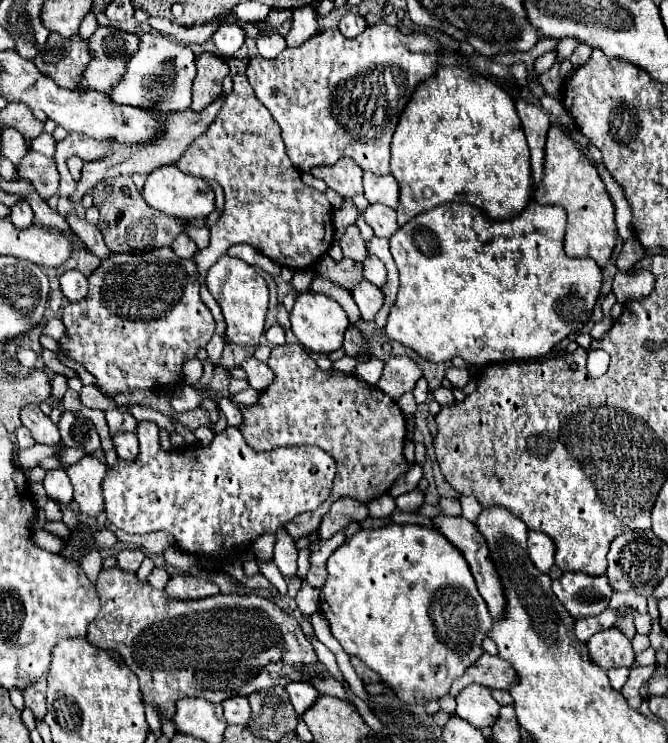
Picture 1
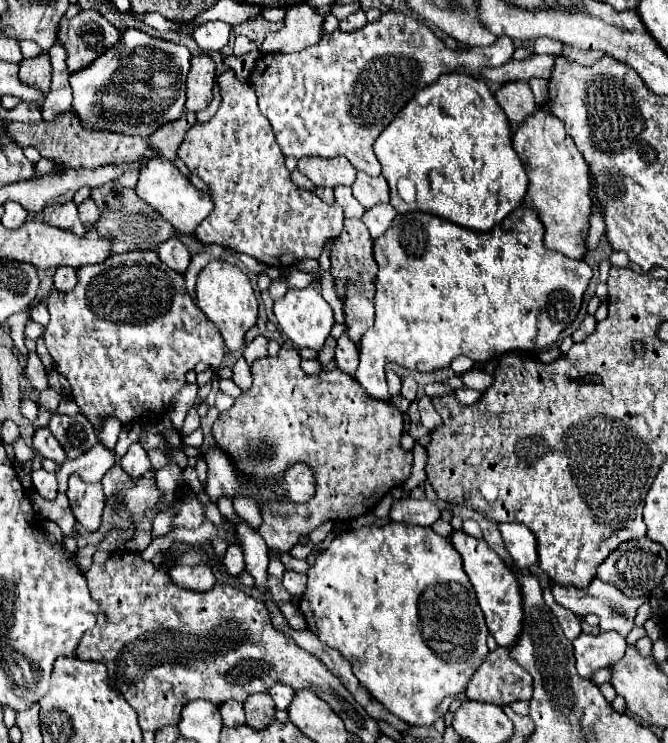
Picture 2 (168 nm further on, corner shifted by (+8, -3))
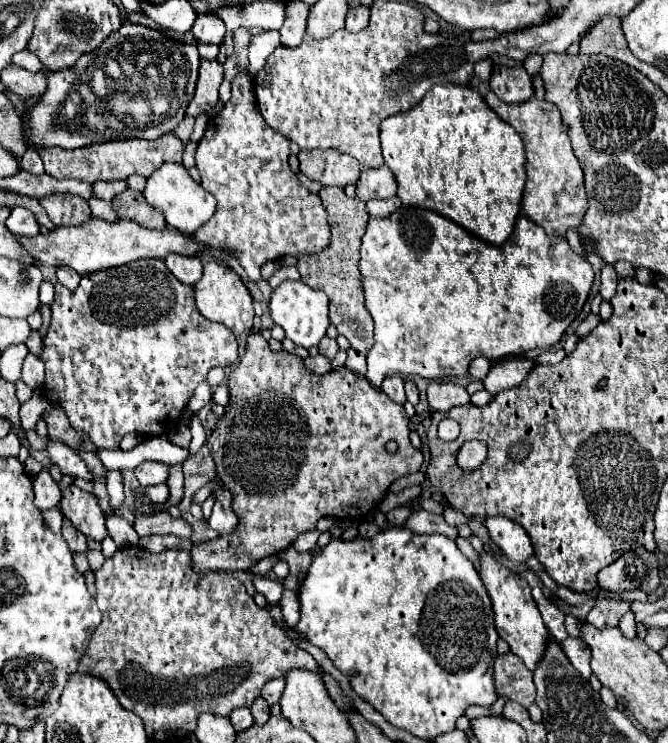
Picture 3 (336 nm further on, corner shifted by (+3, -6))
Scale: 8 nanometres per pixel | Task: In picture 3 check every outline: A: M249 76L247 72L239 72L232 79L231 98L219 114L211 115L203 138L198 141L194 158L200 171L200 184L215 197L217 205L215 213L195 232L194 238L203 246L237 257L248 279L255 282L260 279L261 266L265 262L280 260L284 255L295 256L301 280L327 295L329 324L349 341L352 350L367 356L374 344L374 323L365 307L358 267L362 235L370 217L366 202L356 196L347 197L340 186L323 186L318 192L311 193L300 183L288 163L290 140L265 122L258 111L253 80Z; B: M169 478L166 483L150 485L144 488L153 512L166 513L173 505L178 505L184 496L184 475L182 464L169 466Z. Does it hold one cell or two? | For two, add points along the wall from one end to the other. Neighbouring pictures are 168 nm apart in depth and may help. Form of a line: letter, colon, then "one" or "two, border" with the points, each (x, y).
A: two, border (316, 193), (326, 214), (329, 228), (328, 242), (318, 252), (303, 252), (296, 257)
B: two, border (166, 483), (168, 488), (166, 501), (161, 504), (151, 505)

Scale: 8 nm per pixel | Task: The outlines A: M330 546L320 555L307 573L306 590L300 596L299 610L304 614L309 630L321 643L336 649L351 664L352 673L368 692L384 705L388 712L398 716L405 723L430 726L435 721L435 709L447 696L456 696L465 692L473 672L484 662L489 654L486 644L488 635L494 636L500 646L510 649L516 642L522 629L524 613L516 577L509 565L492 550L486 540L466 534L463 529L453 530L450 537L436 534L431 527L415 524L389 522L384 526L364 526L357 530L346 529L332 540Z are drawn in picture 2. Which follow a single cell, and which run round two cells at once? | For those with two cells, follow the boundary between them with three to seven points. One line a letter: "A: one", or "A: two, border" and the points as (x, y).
A: two, border (449, 537), (449, 541), (462, 560), (462, 569), (471, 584), (489, 633)

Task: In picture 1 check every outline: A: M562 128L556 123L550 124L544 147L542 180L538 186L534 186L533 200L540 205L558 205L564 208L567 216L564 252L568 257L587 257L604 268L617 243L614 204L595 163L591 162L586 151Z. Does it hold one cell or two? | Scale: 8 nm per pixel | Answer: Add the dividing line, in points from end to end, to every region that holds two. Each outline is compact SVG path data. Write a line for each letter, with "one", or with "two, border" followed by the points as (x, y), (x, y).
A: one

